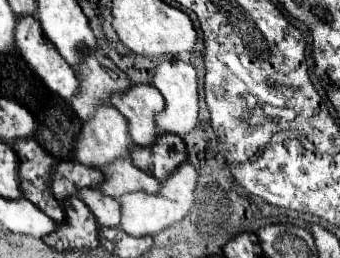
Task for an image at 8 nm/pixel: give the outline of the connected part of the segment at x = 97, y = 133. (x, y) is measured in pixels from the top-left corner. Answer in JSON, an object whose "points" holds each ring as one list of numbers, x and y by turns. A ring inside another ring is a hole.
{"points":[[101,103,93,117,81,127,75,157,83,165,103,169,111,159,129,157,131,145,125,117,113,105]]}

